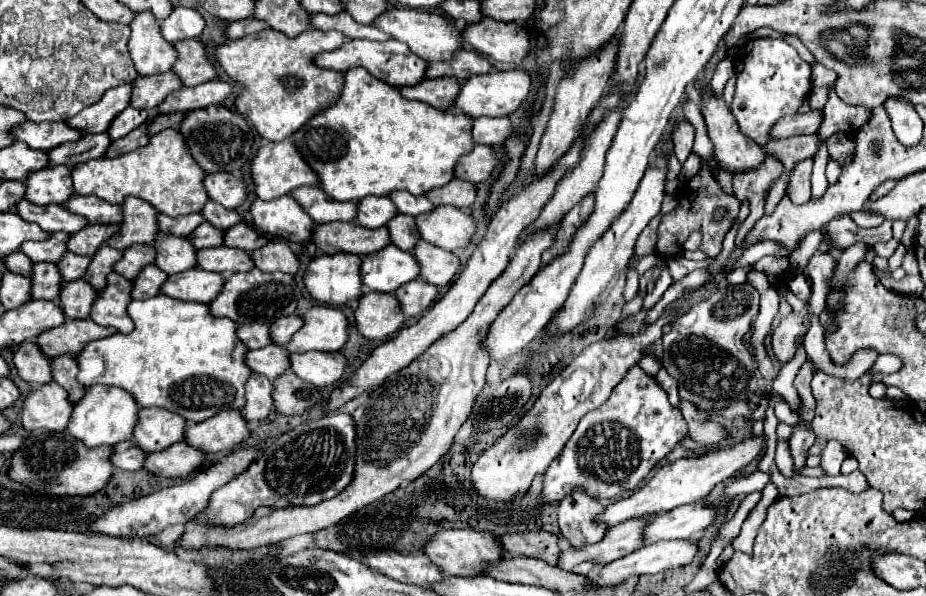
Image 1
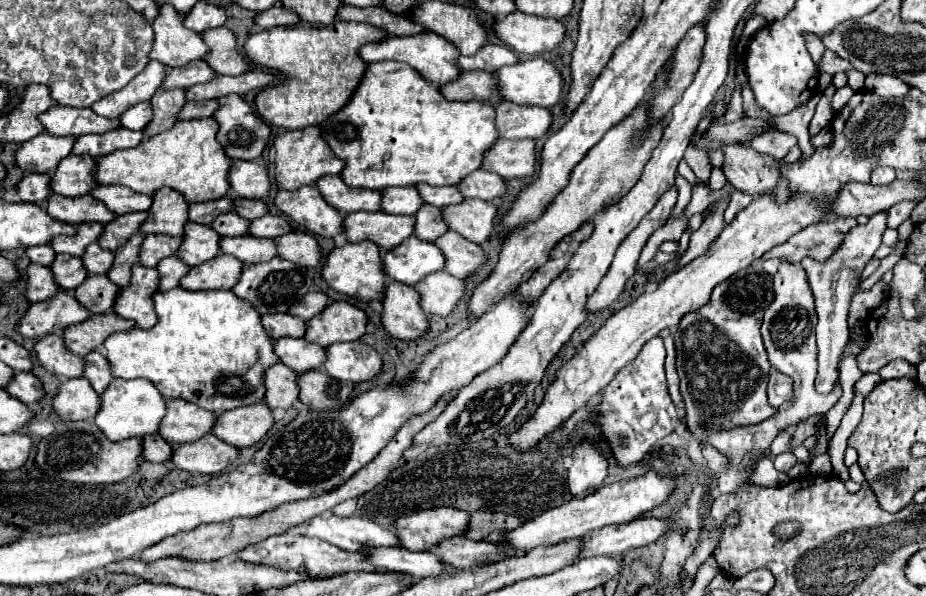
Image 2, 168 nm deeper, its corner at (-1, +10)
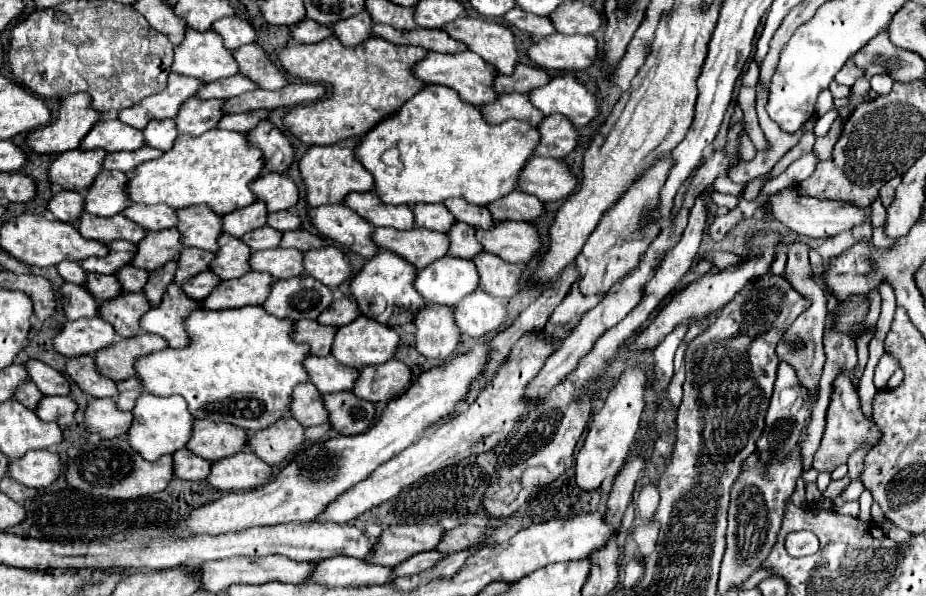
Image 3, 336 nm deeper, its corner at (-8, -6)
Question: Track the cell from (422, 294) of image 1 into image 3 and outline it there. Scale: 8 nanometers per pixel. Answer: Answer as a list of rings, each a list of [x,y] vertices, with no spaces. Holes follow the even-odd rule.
[[[482,290],[464,296],[452,306],[452,314],[460,332],[472,338],[482,338],[488,332],[496,332],[506,320],[506,310],[502,304]]]

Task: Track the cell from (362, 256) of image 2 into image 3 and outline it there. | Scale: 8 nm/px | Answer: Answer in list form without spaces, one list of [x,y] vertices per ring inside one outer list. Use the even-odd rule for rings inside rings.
[[[380,250],[374,258],[370,258],[364,268],[350,280],[350,294],[354,302],[358,304],[360,312],[380,324],[386,326],[398,326],[412,320],[412,312],[424,302],[418,292],[414,292],[414,276],[416,268],[406,264],[400,256],[394,256],[392,252]]]

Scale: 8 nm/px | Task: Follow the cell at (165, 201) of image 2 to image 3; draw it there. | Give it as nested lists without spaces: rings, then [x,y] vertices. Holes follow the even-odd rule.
[[[188,206],[176,212],[176,230],[180,232],[180,242],[184,246],[202,248],[208,252],[218,250],[216,240],[222,234],[218,214],[214,214],[208,206]]]

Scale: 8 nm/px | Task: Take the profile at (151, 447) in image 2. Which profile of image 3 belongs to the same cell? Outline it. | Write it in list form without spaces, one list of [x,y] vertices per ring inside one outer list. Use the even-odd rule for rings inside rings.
[[[186,448],[172,454],[172,468],[174,476],[180,480],[204,480],[210,470],[210,462],[198,456],[192,456]]]

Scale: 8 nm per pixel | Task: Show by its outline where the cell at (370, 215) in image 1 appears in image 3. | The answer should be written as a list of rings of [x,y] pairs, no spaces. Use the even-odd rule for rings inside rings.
[[[414,204],[414,224],[418,228],[428,228],[436,232],[446,232],[450,224],[454,224],[454,218],[442,204]]]

